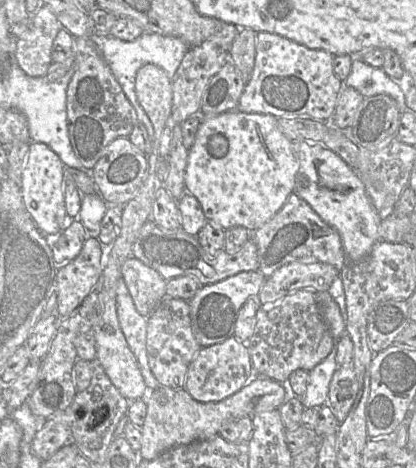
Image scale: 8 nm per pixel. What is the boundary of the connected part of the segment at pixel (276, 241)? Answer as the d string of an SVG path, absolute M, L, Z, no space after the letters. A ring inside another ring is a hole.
M295 191L269 221L251 233L251 239L257 247L258 271L266 278L269 278L280 267L293 262L326 263L339 271L347 263L342 239L337 230L324 222Z

